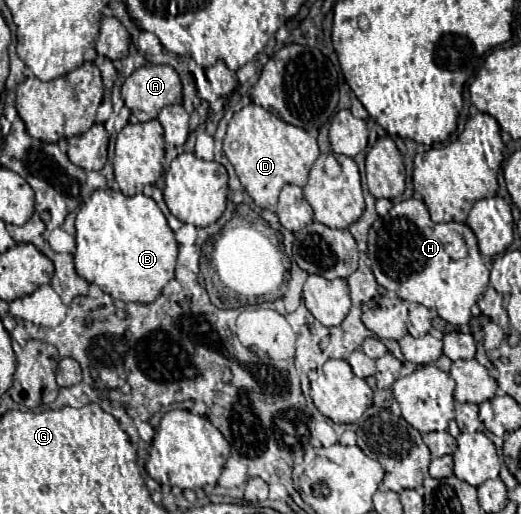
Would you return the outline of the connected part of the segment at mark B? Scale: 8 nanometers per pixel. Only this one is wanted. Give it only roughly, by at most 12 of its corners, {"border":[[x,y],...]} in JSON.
{"border":[[97,189],[79,209],[75,271],[153,303],[177,241],[143,193]]}

